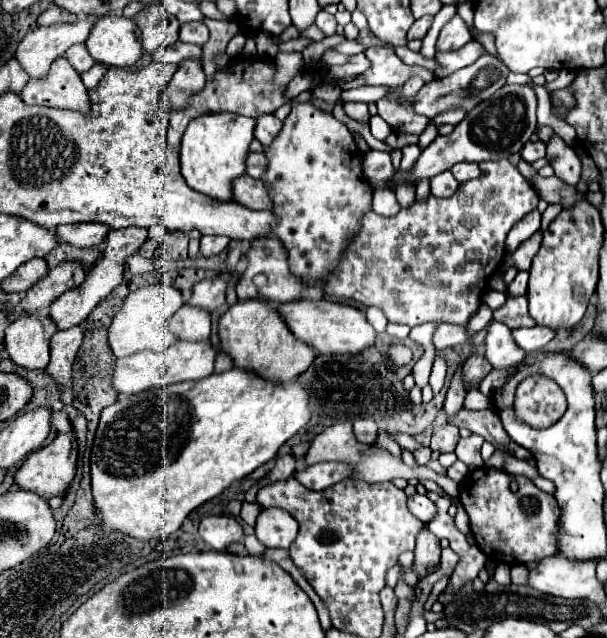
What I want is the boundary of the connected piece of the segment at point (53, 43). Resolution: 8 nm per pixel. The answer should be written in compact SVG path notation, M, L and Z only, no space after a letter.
M96 16L80 18L74 24L54 24L54 26L40 26L24 36L16 50L16 60L30 74L30 78L44 78L56 58L60 58L72 44L86 42L88 32Z

